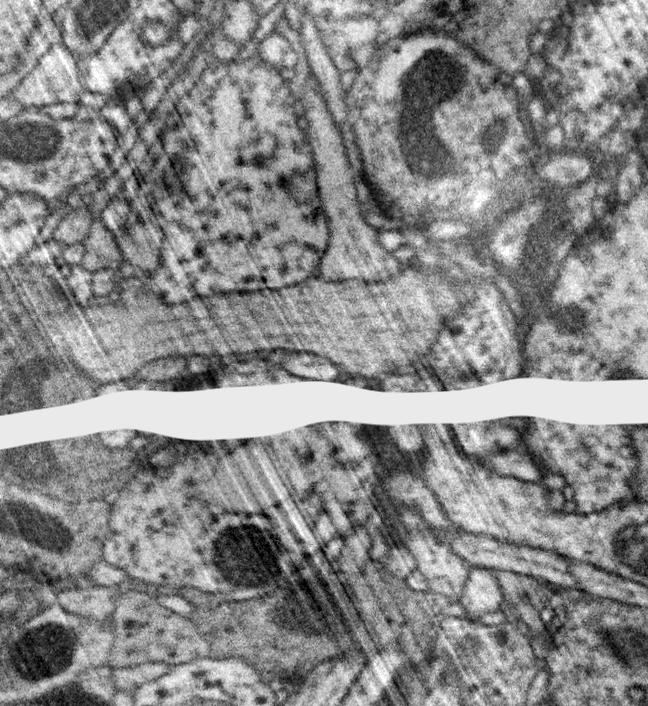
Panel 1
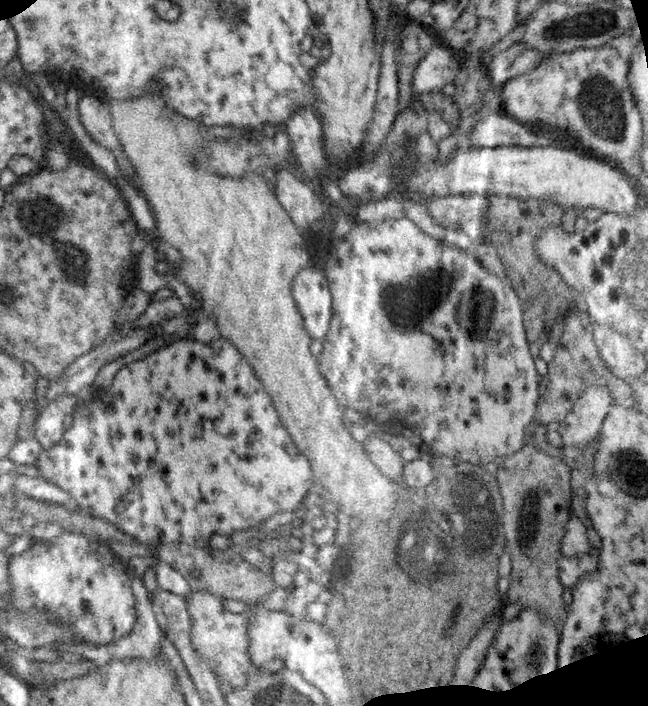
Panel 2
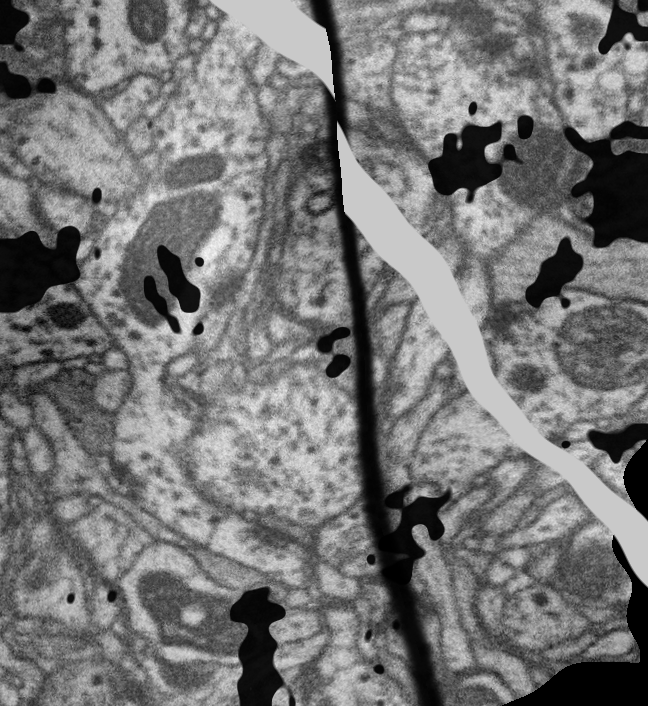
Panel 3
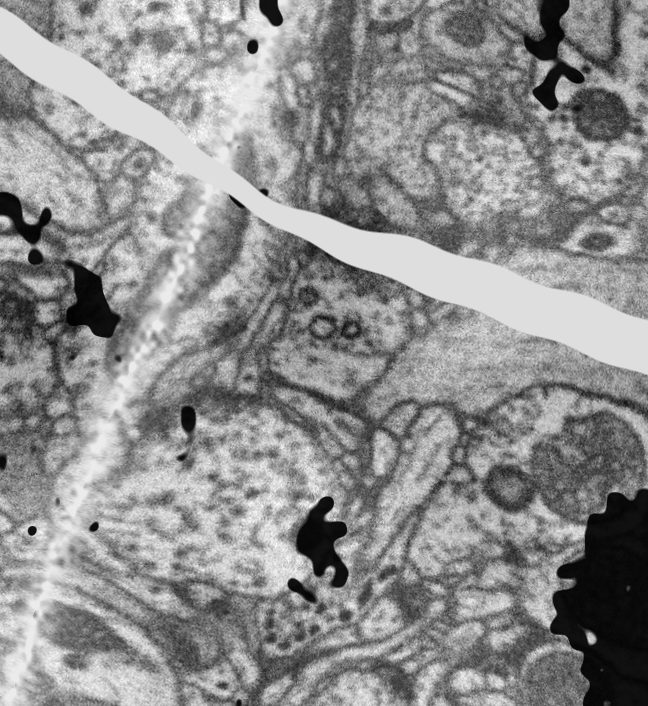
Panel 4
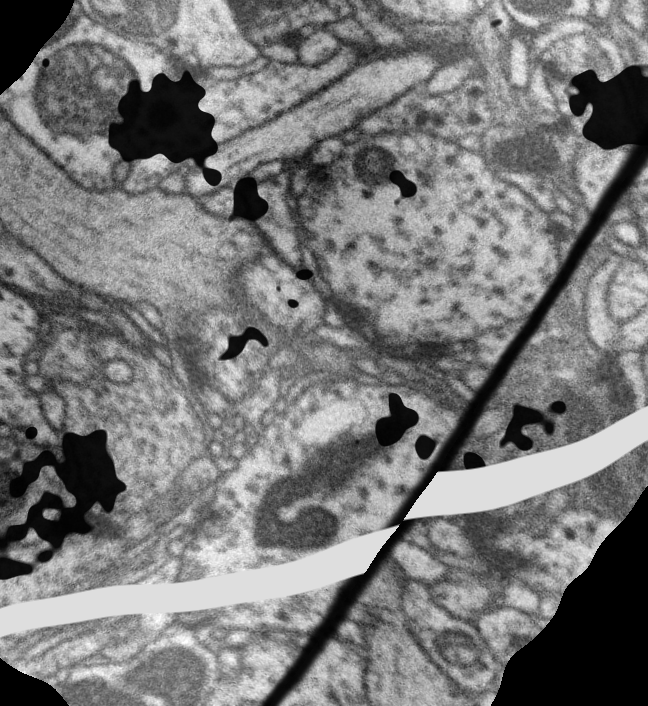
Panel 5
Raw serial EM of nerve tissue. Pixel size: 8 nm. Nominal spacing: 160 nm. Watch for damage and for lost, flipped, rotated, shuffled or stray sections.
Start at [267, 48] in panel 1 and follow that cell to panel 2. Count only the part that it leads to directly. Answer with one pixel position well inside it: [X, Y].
[50, 428]

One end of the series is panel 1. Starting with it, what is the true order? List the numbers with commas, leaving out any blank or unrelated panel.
1, 2, 5, 4, 3

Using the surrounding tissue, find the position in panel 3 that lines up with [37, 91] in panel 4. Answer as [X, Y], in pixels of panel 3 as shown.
[61, 36]

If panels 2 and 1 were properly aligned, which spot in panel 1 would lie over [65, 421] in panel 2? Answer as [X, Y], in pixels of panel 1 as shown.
[294, 72]

